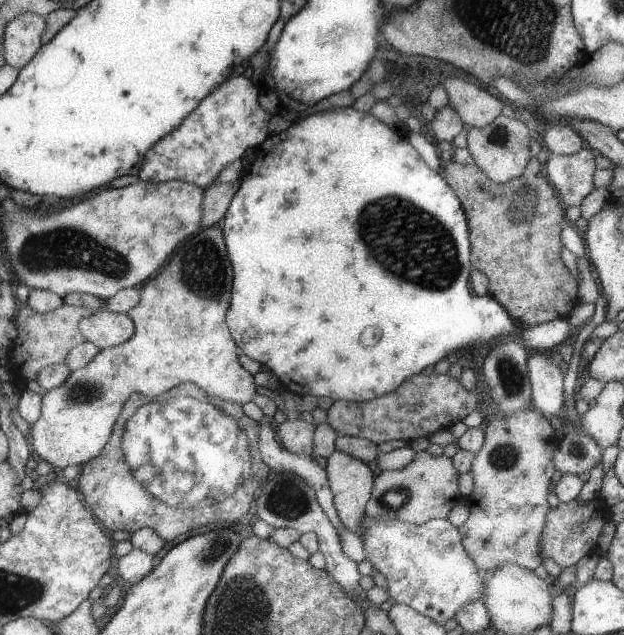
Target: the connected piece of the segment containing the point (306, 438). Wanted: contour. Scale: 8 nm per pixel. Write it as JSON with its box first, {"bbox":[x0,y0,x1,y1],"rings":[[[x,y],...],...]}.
{"bbox":[275,418,316,458],"rings":[[[300,418],[287,419],[275,427],[277,438],[287,451],[309,456],[310,458],[314,455],[315,429],[316,427],[311,423]]]}

